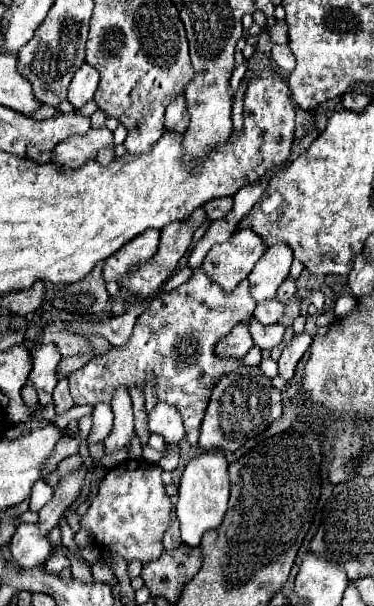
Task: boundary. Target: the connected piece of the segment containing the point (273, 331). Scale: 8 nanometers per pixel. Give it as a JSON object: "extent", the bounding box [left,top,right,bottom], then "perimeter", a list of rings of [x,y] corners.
{"extent":[249,318,285,350],"perimeter":[[[253,318],[249,320],[249,330],[251,330],[251,336],[253,336],[255,346],[267,348],[267,350],[271,350],[273,346],[281,344],[283,334],[285,334],[285,326],[283,326],[283,324],[263,326],[263,324],[259,324],[259,322],[253,320]]]}

